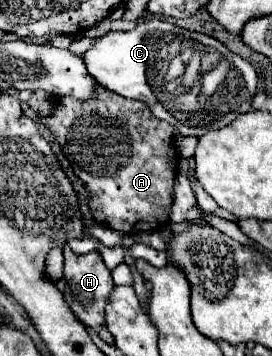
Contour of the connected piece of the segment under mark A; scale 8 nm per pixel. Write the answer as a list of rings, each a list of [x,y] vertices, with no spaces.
[[[97,87],[89,101],[55,97],[53,113],[39,121],[55,135],[73,173],[83,181],[91,215],[99,225],[135,235],[169,221],[179,161],[175,129],[157,119],[145,103]]]

